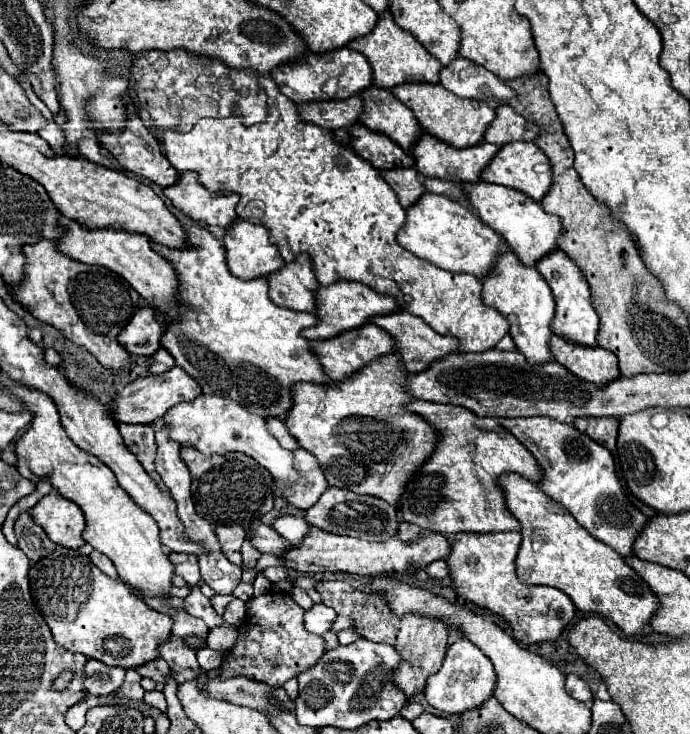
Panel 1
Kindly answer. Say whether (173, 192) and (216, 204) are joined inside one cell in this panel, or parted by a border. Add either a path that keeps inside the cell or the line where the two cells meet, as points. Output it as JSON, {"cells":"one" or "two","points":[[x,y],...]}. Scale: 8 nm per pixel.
{"cells":"one","points":[[191,203],[208,209]]}

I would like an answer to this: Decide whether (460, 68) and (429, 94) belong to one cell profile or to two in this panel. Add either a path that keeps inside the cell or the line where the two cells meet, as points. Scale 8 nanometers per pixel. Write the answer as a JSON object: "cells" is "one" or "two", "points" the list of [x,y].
{"cells":"two","points":[[440,84],[445,89],[451,91],[451,93],[457,95],[457,97],[484,101],[496,110]]}

